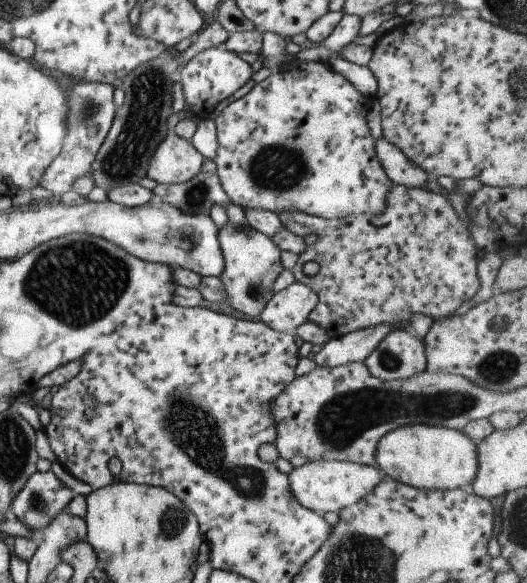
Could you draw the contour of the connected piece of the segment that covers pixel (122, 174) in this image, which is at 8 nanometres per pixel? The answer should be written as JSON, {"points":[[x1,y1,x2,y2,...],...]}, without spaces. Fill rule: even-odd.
{"points":[[218,20,212,22,208,28,201,30,193,39,191,46,178,53,173,50,165,50,156,58,136,66,134,71,128,72,123,79,122,90,126,95,124,104,116,110,112,128,106,136,96,159,92,162,90,173,91,185,104,189,106,192,122,186,122,184,139,183,147,177,148,164,151,156,156,152,158,144,169,134,168,118,173,113,172,90,174,84,179,81,179,72,186,64,195,58,200,52,215,46,224,46,230,32,227,32,218,24]]}

